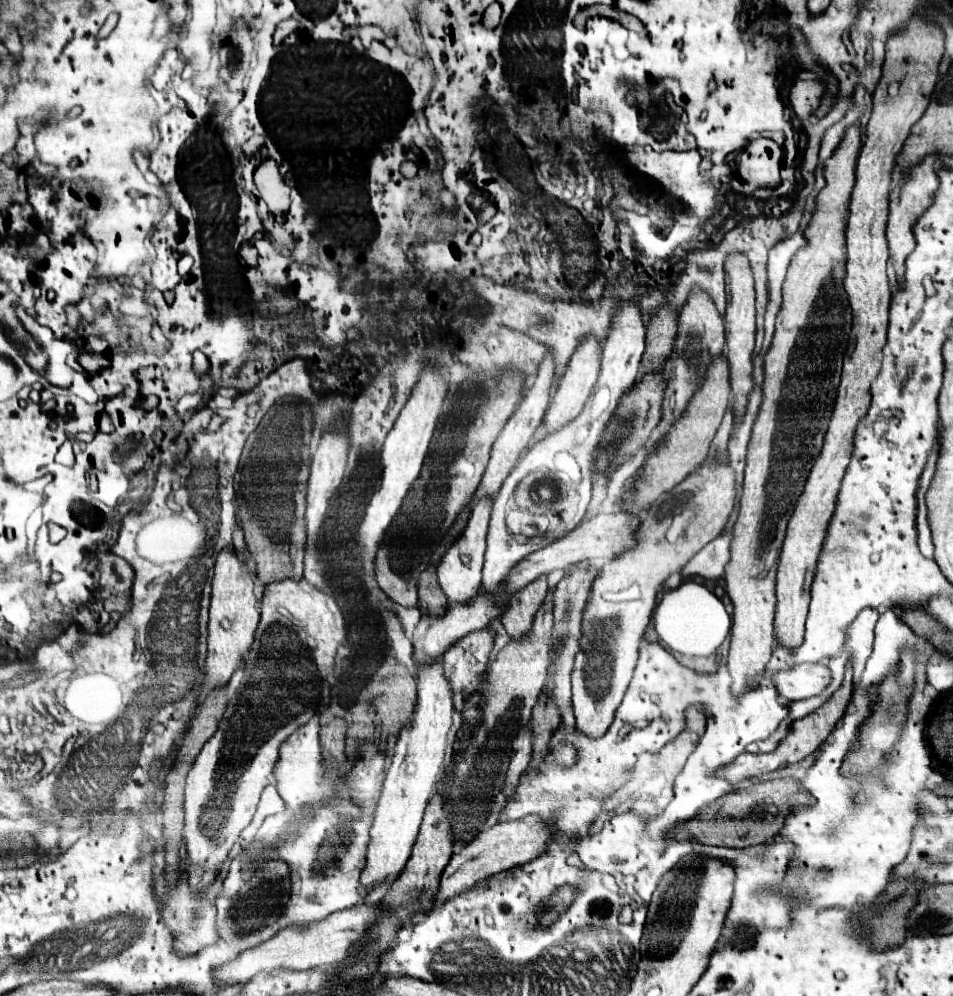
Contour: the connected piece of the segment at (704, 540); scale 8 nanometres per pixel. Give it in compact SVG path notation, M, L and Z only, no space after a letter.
M716 454L712 460L704 460L698 476L702 490L694 490L694 502L698 504L696 518L674 544L666 540L670 520L664 514L662 504L656 502L640 522L636 534L638 546L622 552L610 564L604 564L600 574L594 578L590 598L582 610L582 636L578 640L580 652L574 658L572 670L572 706L576 728L588 736L602 736L614 720L614 712L622 702L636 668L638 646L644 638L646 626L650 624L658 588L668 576L680 572L696 552L700 552L724 530L728 516L734 510L736 480L728 456Z

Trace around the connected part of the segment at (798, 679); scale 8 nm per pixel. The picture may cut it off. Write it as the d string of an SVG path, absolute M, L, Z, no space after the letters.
M800 664L792 670L776 672L772 682L782 698L804 700L826 688L830 682L830 672L824 664Z

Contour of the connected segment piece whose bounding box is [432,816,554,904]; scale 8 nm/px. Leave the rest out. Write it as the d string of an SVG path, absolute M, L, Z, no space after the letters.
M528 816L526 820L518 820L518 822L502 822L486 832L480 832L470 844L466 844L462 850L452 854L448 866L440 876L440 886L434 894L432 904L444 904L452 896L466 892L476 882L492 874L504 872L506 868L514 868L518 864L526 864L530 858L538 856L542 848L546 848L546 842L552 840L552 834L554 834L552 826L538 820L538 816Z

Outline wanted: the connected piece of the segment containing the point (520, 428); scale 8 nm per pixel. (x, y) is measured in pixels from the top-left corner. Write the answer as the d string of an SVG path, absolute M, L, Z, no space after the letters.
M550 350L550 352L542 358L542 362L540 362L540 366L538 366L534 384L528 388L524 400L520 402L520 406L516 408L516 412L514 412L514 414L510 416L510 420L506 422L506 426L502 428L500 436L496 438L496 442L494 442L494 446L492 446L490 462L488 462L488 466L486 466L486 470L484 470L484 476L482 476L482 480L480 480L480 486L478 486L476 494L484 494L484 496L490 496L490 498L492 498L492 496L498 492L498 488L502 486L502 480L510 474L510 470L512 470L514 464L518 462L522 450L526 448L530 436L534 434L534 428L538 428L538 424L540 424L540 420L542 420L542 416L544 416L544 412L546 412L546 408L548 408L548 402L550 402L550 386L554 384L554 380L556 380L556 360L554 360L554 352Z

